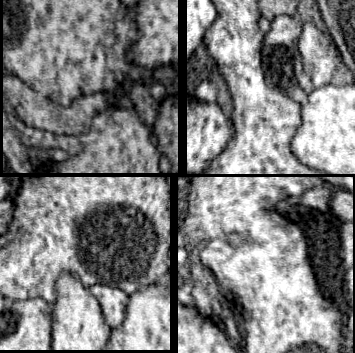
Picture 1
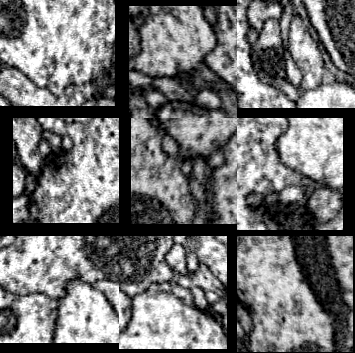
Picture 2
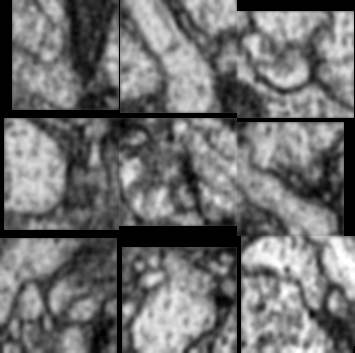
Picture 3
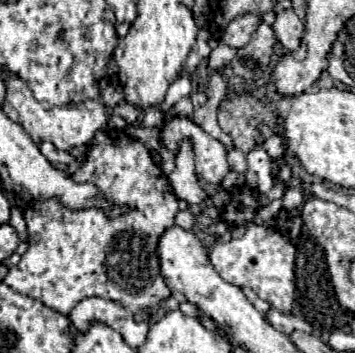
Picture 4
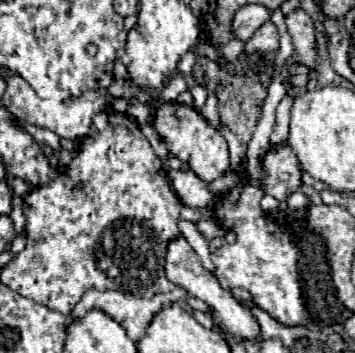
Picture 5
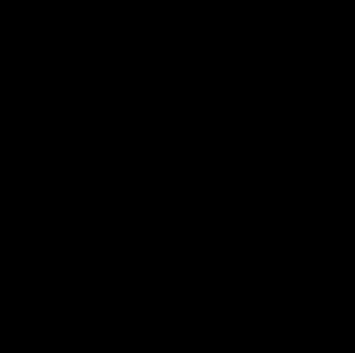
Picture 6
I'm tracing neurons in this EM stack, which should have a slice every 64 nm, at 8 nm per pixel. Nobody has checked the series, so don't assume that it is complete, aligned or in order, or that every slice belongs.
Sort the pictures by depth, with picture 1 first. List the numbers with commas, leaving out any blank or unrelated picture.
1, 2, 5, 4, 3

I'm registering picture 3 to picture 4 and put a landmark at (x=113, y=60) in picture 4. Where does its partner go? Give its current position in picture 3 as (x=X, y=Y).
(x=218, y=315)

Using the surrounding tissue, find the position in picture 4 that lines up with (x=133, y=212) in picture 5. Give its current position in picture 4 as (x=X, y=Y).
(x=134, y=214)

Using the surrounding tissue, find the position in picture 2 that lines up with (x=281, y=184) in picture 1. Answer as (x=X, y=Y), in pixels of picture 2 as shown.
(x=268, y=178)

